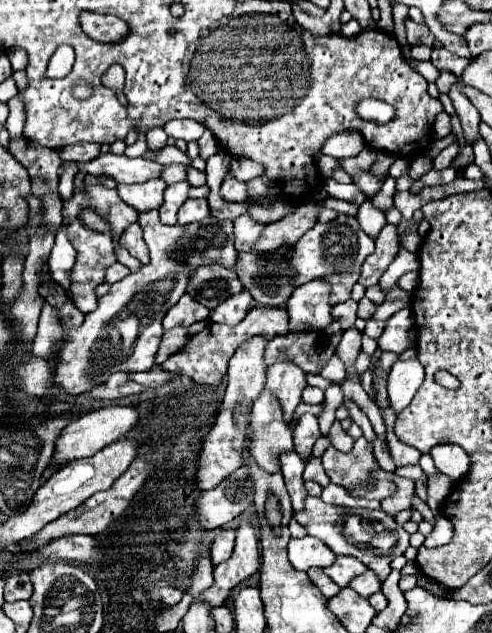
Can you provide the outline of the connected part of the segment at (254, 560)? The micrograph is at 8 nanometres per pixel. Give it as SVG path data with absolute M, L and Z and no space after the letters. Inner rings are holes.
M244 514L240 526L236 528L236 546L232 558L214 568L214 586L204 592L204 600L212 606L224 606L230 590L242 580L258 572L260 568L260 548L258 530L252 526L252 516Z

